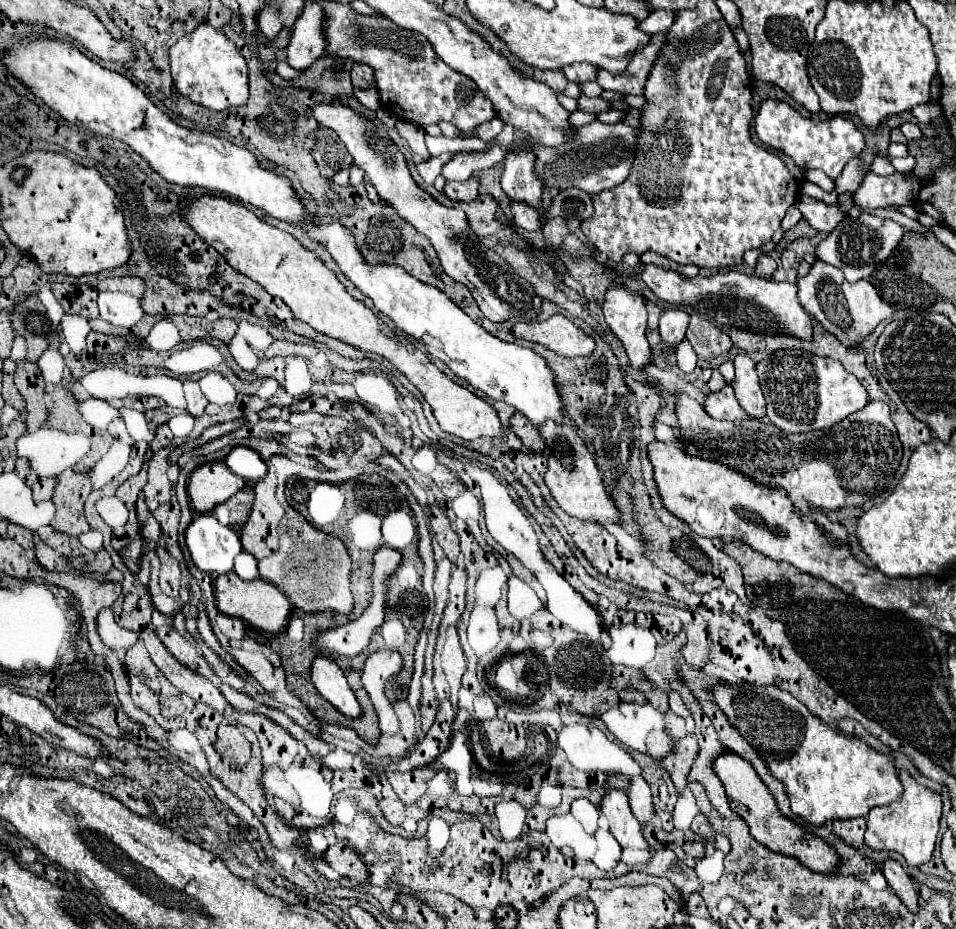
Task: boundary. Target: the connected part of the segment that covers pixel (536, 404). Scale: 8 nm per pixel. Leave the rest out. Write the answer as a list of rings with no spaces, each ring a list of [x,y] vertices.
[[[336,221],[334,225],[306,223],[306,229],[312,239],[322,243],[330,251],[344,275],[366,297],[372,299],[378,311],[388,315],[398,329],[422,341],[428,353],[440,359],[456,377],[468,381],[474,389],[486,393],[488,397],[516,407],[534,425],[540,425],[546,419],[568,423],[568,417],[564,413],[564,399],[560,397],[554,383],[554,373],[550,371],[550,367],[546,367],[546,361],[532,349],[494,337],[484,327],[474,323],[446,293],[414,279],[402,267],[370,267],[358,253],[354,245],[354,235],[350,235],[346,227],[338,225]]]

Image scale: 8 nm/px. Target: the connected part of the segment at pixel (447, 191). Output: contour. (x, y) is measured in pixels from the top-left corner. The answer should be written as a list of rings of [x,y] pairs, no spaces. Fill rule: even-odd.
[[[470,179],[470,181],[446,181],[442,193],[452,199],[452,201],[464,201],[470,203],[478,197],[478,181]]]

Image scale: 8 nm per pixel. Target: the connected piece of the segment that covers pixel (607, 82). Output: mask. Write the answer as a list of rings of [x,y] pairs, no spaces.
[[[650,35],[650,45],[646,49],[640,49],[630,65],[626,67],[626,73],[608,73],[606,69],[598,69],[598,85],[602,89],[612,89],[626,95],[642,95],[646,77],[654,65],[654,59],[658,57],[660,47],[664,45],[664,35]]]

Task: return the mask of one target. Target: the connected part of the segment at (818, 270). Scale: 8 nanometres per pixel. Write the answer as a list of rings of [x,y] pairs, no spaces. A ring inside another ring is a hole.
[[[816,261],[812,271],[798,279],[798,297],[804,309],[848,349],[858,347],[882,321],[892,319],[896,313],[892,305],[880,299],[868,281],[862,279],[858,283],[848,283],[836,267],[822,261]]]

